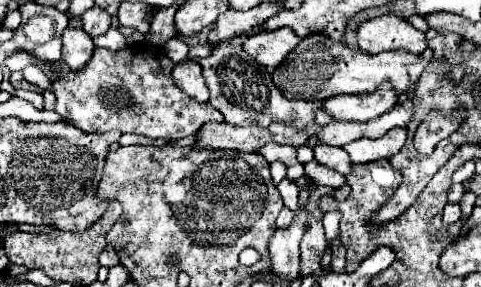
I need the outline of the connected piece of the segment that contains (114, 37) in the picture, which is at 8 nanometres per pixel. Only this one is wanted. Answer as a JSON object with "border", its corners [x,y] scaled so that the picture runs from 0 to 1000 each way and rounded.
{"border":[[[231,98],[222,118],[214,118],[214,125],[198,132],[193,146],[198,146],[202,160],[222,167],[222,174],[247,174],[247,167],[260,167],[260,160],[264,160],[260,125],[256,125],[247,105],[239,105],[239,98]]]}

